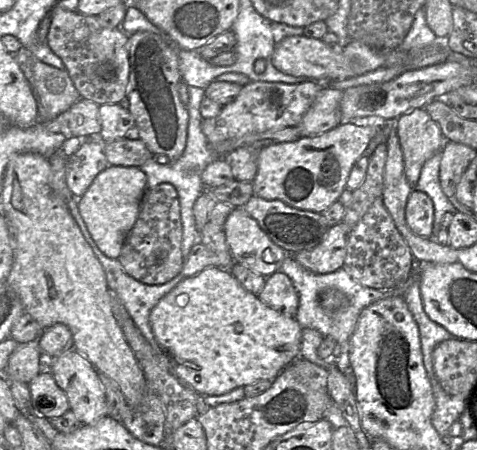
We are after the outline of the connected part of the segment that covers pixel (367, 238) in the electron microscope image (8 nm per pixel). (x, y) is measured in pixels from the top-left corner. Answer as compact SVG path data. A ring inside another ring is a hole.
M377 199L350 232L344 270L364 286L380 291L402 291L404 297L415 281L415 262L409 245L398 231L383 199Z

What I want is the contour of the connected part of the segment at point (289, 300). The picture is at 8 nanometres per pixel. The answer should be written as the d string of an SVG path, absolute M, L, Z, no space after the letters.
M281 271L266 277L258 298L284 316L293 318L296 316L299 296L289 277Z

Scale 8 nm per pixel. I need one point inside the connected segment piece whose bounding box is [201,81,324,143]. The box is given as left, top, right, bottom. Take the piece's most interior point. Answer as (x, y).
(261, 106)

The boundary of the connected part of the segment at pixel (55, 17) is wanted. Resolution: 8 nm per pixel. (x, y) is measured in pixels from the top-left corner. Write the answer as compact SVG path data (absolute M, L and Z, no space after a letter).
M53 7L47 43L62 60L81 99L100 106L119 104L127 95L130 73L129 36L121 28L102 27L98 16L87 16L78 11Z

